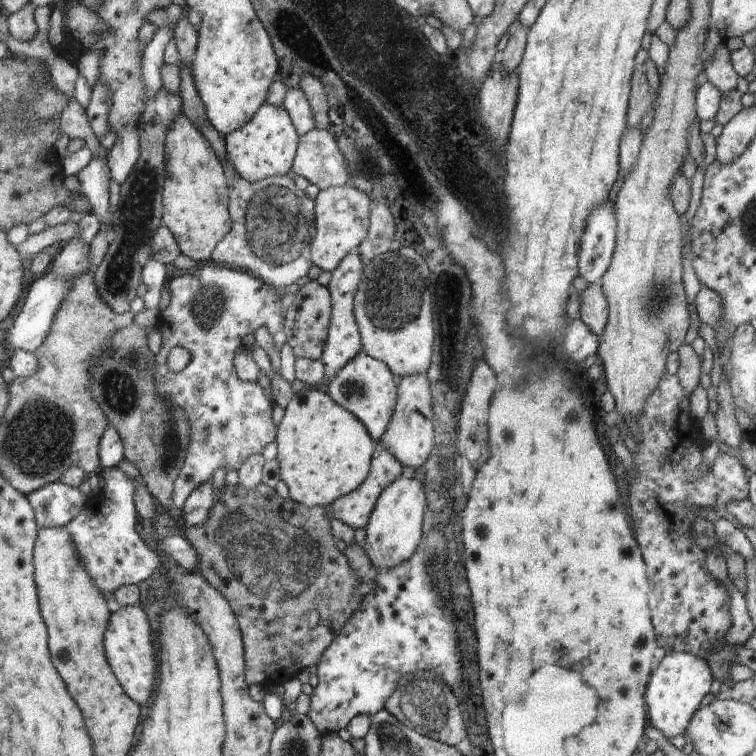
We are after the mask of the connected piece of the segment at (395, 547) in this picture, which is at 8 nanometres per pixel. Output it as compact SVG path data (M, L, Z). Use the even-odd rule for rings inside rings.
M409 472L400 475L380 493L371 520L365 528L367 543L364 550L374 568L391 569L402 561L407 561L415 553L423 533L422 522L427 505L423 483L412 477Z

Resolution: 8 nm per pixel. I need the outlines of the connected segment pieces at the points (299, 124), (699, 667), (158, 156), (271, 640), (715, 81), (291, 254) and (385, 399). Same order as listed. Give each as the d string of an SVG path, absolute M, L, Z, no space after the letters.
M288 87L283 107L291 115L291 121L298 131L298 135L304 136L315 128L314 111L308 102L307 94L299 87Z
M690 653L667 654L655 668L647 688L649 722L664 741L684 734L688 722L702 704L702 698L710 692L712 674L706 660Z
M162 87L155 95L147 98L145 109L139 116L139 157L136 166L128 178L120 184L120 199L111 218L114 223L114 234L100 265L94 268L94 279L99 297L111 307L116 314L130 311L130 303L136 298L136 288L141 283L142 272L152 264L150 239L154 230L161 224L163 215L163 186L166 180L165 142L167 130L181 114L181 98L179 93L171 93Z
M239 482L235 485L226 484L218 494L218 499L210 510L207 519L202 524L184 527L181 529L181 533L198 553L200 574L216 590L220 591L220 594L224 595L224 598L231 603L235 614L240 614L239 626L244 626L243 650L248 650L248 684L264 684L265 687L278 686L283 684L284 680L290 680L292 676L296 676L298 670L302 671L306 666L318 665L327 650L327 646L338 638L343 626L350 620L355 610L359 609L360 601L363 601L363 596L368 593L370 586L363 584L358 590L358 584L362 580L354 575L353 570L348 565L346 555L339 548L336 548L334 536L332 536L333 532L330 532L330 520L324 512L324 507L309 507L297 503L289 496L282 498L275 489L264 483L260 483L250 490L239 485Z
M726 44L717 48L704 68L705 80L710 81L721 93L737 87L739 74L732 66L731 52Z
M236 175L232 182L231 190L231 218L233 228L231 232L219 242L212 254L210 263L238 268L248 274L260 277L273 289L283 290L296 282L298 278L306 276L312 268L311 246L315 237L315 202L294 184L294 179L288 175L273 176L256 181L248 182Z
M357 354L325 387L336 404L351 413L363 423L376 442L386 432L388 423L394 412L396 404L396 384L394 384L393 372L388 370L385 362L380 362L371 355Z

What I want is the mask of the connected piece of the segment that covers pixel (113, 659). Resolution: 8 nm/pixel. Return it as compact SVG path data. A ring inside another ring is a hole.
M133 604L127 607L116 607L112 611L110 621L107 624L106 636L104 637L104 646L106 647L107 661L111 665L116 678L120 678L120 686L144 706L148 698L152 696L154 688L154 674L156 674L156 662L154 662L154 644L150 636L150 628L144 616L144 610L140 605Z

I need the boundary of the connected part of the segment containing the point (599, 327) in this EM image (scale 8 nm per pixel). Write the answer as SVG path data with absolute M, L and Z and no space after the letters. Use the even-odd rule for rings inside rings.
M599 281L592 284L588 283L587 288L581 294L582 305L580 305L580 314L582 319L599 338L601 332L604 332L604 325L609 315L607 300L601 283Z

